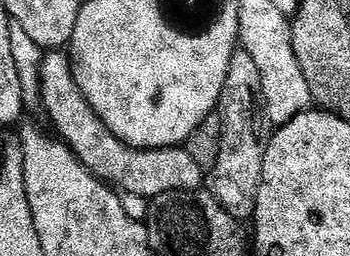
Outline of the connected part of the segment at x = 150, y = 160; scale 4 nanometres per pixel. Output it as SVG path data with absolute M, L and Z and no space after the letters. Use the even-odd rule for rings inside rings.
M49 50L44 53L40 95L45 96L45 108L59 130L60 139L68 144L88 172L108 182L114 189L152 198L172 192L196 192L202 187L203 171L184 147L132 148L115 138L115 134L103 126L99 114L95 114L86 102L83 90L79 90L73 77L70 57L64 51Z

